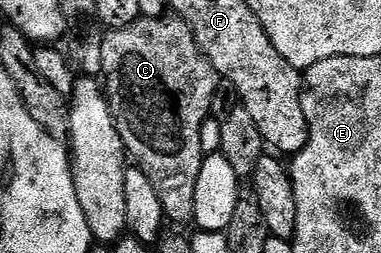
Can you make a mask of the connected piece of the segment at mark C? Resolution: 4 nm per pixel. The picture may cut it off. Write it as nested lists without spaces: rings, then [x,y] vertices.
[[[145,17],[137,19],[132,25],[128,25],[119,31],[110,31],[102,40],[102,73],[101,78],[104,80],[104,90],[110,98],[110,109],[114,113],[115,120],[118,124],[118,132],[126,145],[126,150],[131,156],[139,155],[140,166],[144,173],[148,173],[148,177],[152,181],[152,185],[156,189],[156,193],[160,197],[160,205],[164,209],[167,220],[174,223],[194,223],[194,214],[196,213],[196,181],[200,177],[200,169],[204,152],[201,147],[201,126],[204,125],[206,119],[211,118],[212,111],[210,106],[214,103],[214,94],[218,91],[218,83],[220,84],[220,76],[218,70],[215,69],[206,54],[202,51],[202,46],[198,44],[194,31],[190,24],[181,17],[159,17],[157,19],[147,19]]]

